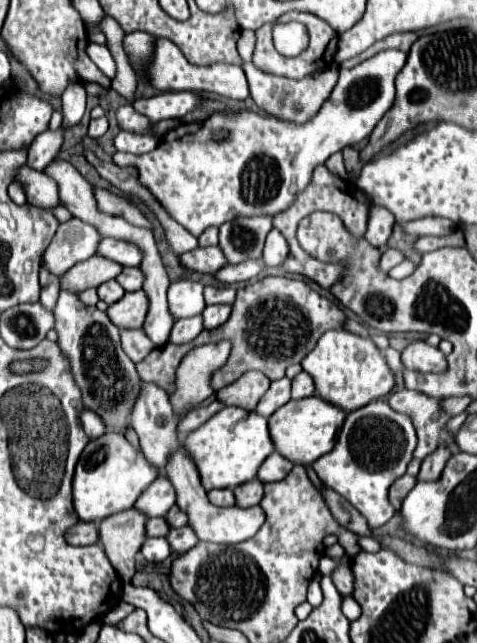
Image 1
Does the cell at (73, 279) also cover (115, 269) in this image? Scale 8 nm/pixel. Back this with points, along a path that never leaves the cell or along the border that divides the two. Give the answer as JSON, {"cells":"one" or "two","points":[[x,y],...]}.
{"cells":"one","points":[[94,273]]}

